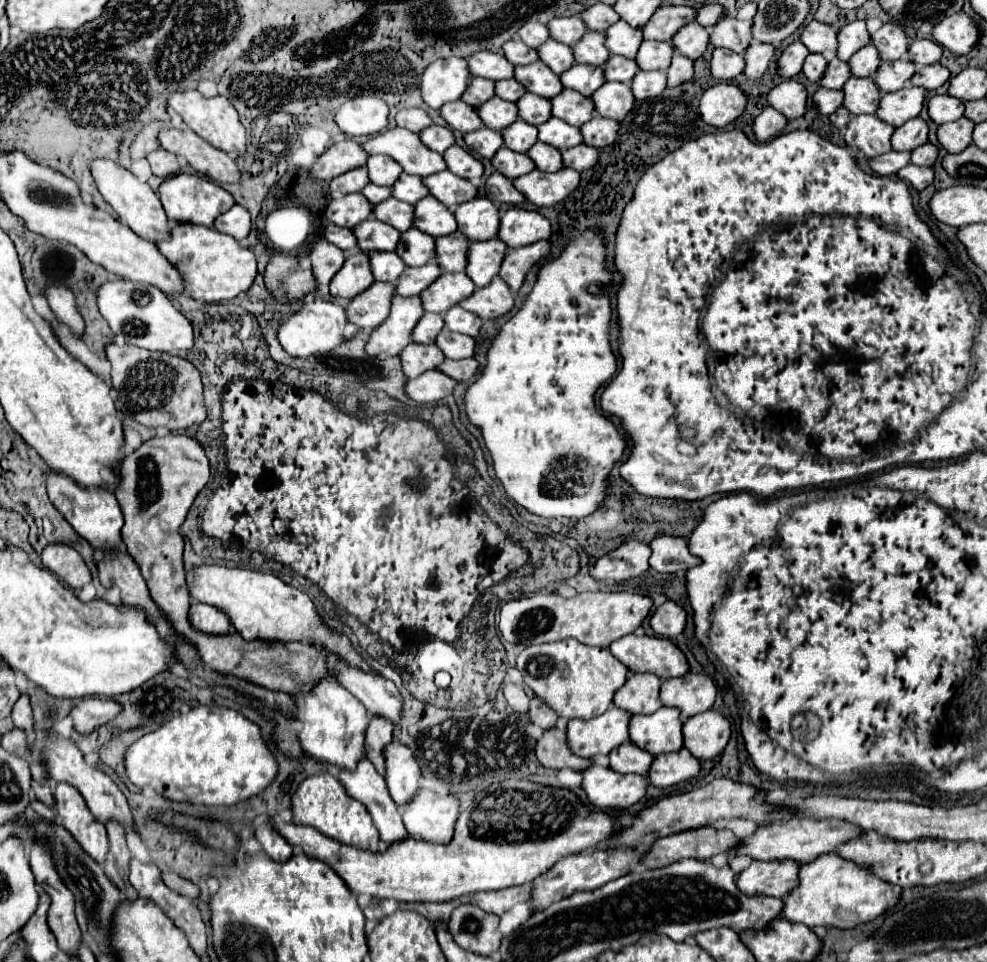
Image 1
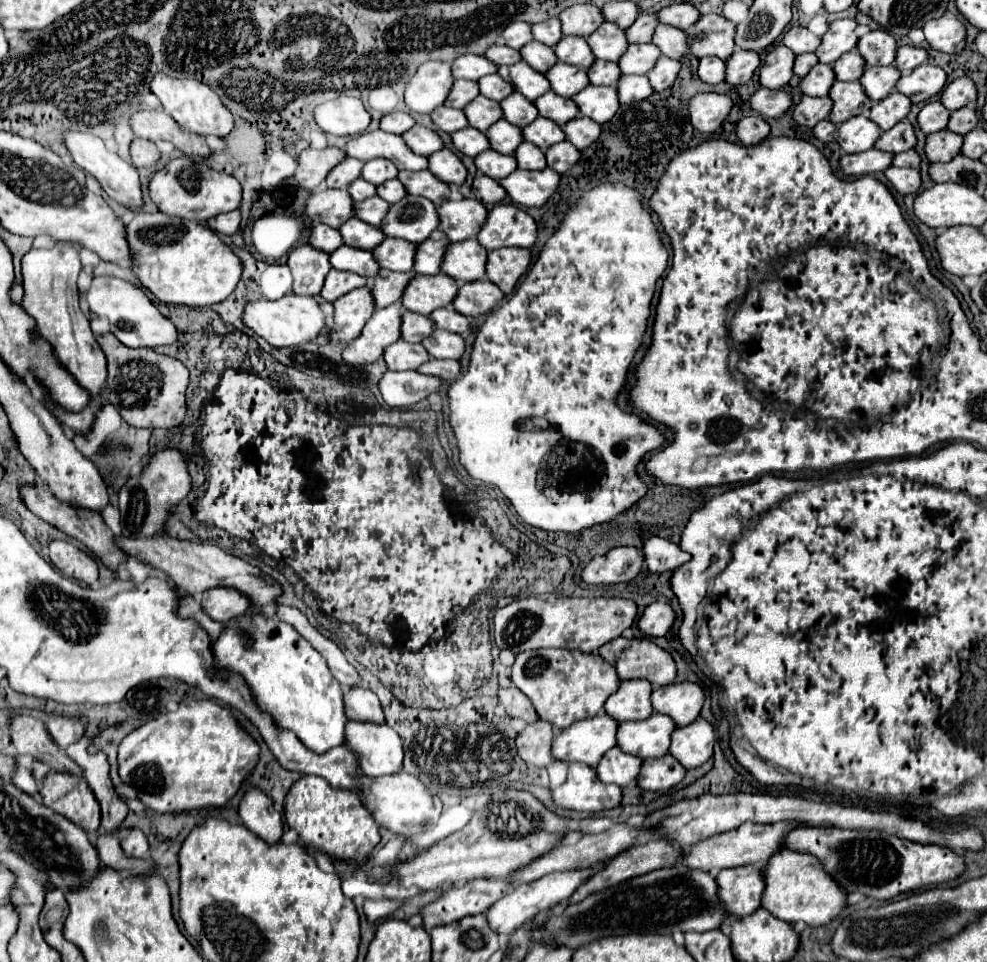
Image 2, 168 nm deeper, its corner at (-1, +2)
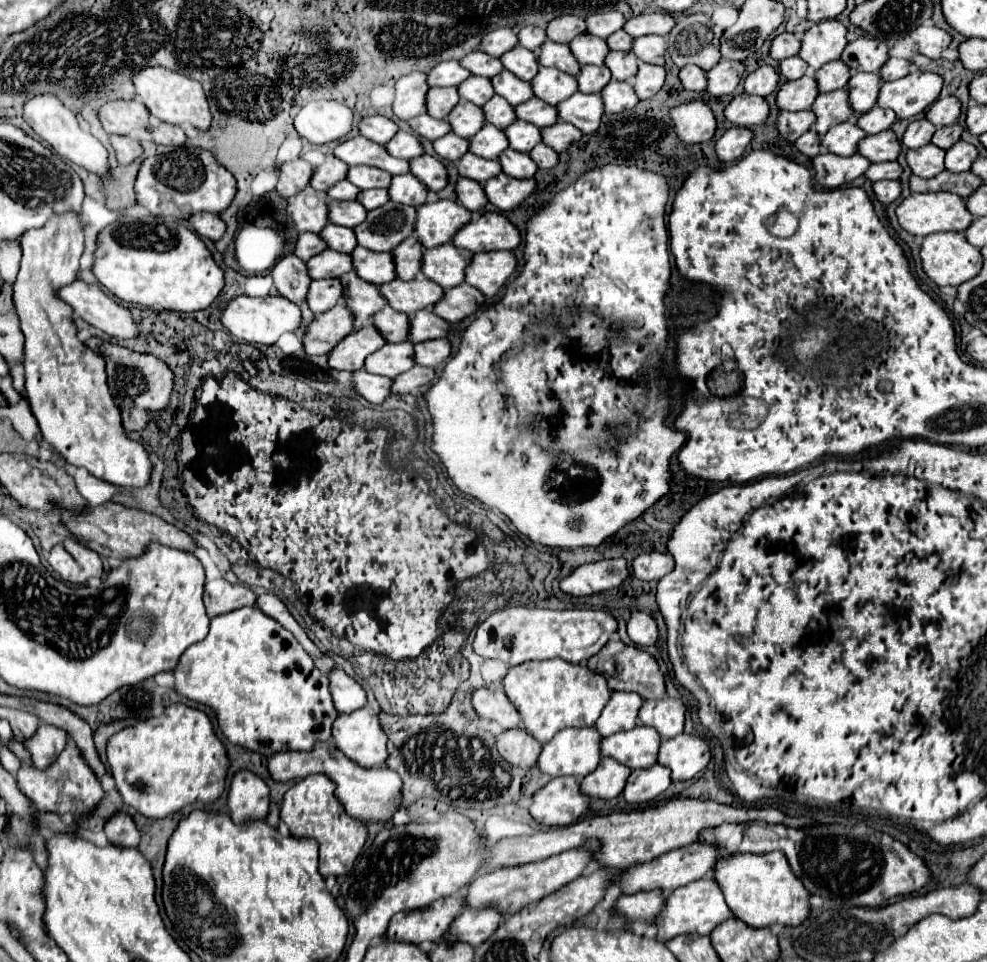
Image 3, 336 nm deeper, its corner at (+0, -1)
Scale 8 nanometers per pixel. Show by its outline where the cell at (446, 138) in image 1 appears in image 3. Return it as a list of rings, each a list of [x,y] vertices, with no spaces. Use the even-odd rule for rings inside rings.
[[[398,132],[388,144],[386,144],[386,150],[390,154],[394,154],[396,158],[418,158],[424,154],[424,148],[420,144],[420,140],[414,136],[414,134],[408,134],[408,132]]]

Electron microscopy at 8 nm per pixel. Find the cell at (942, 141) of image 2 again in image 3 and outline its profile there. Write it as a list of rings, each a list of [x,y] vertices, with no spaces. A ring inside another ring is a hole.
[[[926,144],[918,150],[908,150],[906,160],[912,168],[912,172],[920,178],[932,178],[944,170],[944,150],[936,144]]]

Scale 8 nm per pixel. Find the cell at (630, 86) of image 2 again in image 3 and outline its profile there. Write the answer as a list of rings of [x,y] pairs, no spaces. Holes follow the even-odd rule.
[[[610,80],[608,86],[604,86],[602,90],[602,98],[606,114],[630,110],[640,102],[638,94],[634,92],[634,86],[630,82],[620,82],[620,80]]]

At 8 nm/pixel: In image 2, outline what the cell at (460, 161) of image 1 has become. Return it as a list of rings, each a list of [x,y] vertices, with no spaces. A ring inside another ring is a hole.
[[[439,149],[435,153],[431,153],[427,157],[429,161],[429,171],[441,179],[443,183],[447,185],[453,185],[453,187],[461,187],[465,177],[467,177],[467,171],[463,167],[463,163],[457,159],[457,155],[453,155],[449,149]]]

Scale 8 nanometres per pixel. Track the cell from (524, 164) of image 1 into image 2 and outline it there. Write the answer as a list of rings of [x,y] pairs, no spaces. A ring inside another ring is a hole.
[[[491,149],[479,153],[473,161],[475,161],[477,169],[483,175],[493,177],[497,181],[503,179],[503,177],[507,177],[509,173],[513,173],[517,169],[517,163],[515,163],[515,157],[513,155],[501,155],[501,153],[491,151]]]

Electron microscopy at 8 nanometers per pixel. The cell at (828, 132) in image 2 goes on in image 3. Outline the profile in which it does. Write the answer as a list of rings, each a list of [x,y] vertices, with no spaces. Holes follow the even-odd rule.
[[[808,130],[806,134],[802,134],[802,136],[796,140],[796,148],[798,148],[802,154],[814,158],[814,156],[820,154],[820,136],[818,136],[814,130]]]

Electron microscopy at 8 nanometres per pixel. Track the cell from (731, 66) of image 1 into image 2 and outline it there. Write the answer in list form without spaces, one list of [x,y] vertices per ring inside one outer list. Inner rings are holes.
[[[703,57],[703,59],[699,59],[697,75],[703,83],[717,85],[725,79],[725,63],[721,59],[715,59],[715,57]]]

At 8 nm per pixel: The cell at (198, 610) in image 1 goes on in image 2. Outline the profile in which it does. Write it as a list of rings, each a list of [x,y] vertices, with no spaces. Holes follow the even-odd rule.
[[[213,587],[203,591],[203,599],[201,599],[203,611],[219,623],[227,623],[233,617],[241,617],[249,611],[251,601],[247,599],[247,595],[243,595],[241,591],[233,589],[233,587]]]

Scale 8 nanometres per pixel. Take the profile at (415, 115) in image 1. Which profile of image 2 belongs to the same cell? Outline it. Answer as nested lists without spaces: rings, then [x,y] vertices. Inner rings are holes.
[[[399,111],[383,115],[381,121],[379,121],[379,129],[387,131],[387,133],[395,133],[395,135],[405,133],[413,125],[415,125],[415,119],[409,113],[399,113]]]

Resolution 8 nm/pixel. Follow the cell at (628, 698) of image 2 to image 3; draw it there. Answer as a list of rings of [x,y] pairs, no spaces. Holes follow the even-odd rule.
[[[612,692],[608,704],[604,706],[596,730],[602,736],[610,736],[622,730],[632,730],[638,724],[638,712],[642,708],[642,696],[634,692]]]

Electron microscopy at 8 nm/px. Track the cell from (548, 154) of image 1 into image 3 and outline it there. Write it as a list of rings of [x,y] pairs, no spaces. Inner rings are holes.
[[[512,148],[504,150],[500,156],[502,172],[512,178],[534,178],[538,166],[526,152],[516,152]]]

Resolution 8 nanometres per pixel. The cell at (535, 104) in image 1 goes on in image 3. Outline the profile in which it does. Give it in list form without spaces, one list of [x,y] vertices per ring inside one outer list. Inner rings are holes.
[[[502,96],[490,98],[490,102],[486,102],[482,108],[486,114],[486,122],[494,124],[500,130],[506,130],[510,124],[514,124],[518,120],[514,106],[510,106]]]

